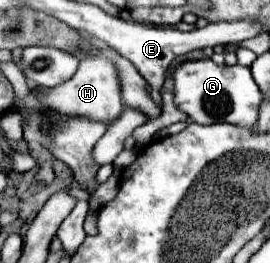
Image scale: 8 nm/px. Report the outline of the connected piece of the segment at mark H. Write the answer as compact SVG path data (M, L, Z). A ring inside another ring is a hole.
M85 54L81 56L75 76L57 88L45 90L41 104L57 114L87 114L87 118L111 122L113 118L119 118L121 112L125 110L117 66L105 56L95 58L91 54Z

